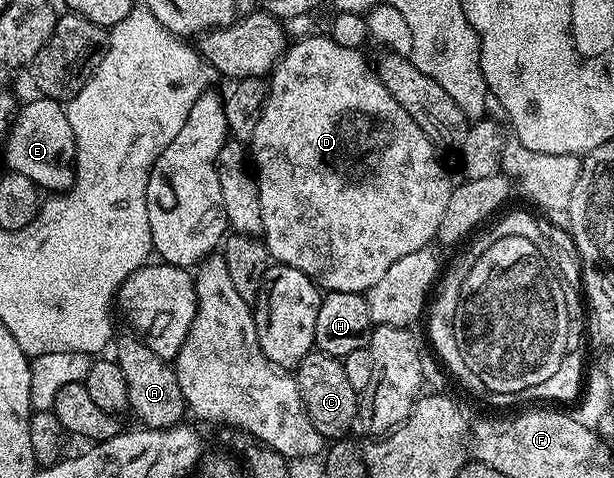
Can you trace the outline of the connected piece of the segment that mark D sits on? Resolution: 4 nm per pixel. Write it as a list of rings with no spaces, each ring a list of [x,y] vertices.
[[[305,35],[293,40],[272,70],[268,81],[268,98],[260,108],[258,127],[254,127],[250,142],[250,160],[258,183],[258,203],[262,203],[262,240],[268,246],[268,256],[273,262],[302,271],[302,275],[315,281],[321,290],[367,294],[368,289],[374,287],[374,283],[378,283],[382,275],[386,275],[388,268],[402,259],[402,255],[429,248],[437,240],[442,214],[446,212],[446,203],[450,203],[454,185],[453,182],[448,182],[448,173],[444,170],[443,163],[436,158],[436,146],[432,145],[422,128],[414,123],[414,119],[383,86],[377,70],[371,64],[368,66],[367,59],[363,57],[365,54],[358,49],[338,47],[331,36],[312,36]]]

